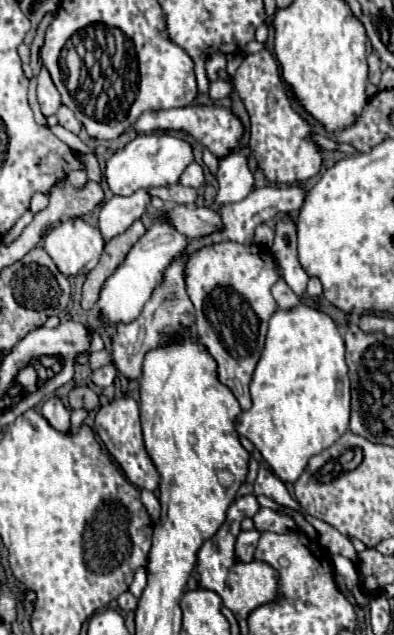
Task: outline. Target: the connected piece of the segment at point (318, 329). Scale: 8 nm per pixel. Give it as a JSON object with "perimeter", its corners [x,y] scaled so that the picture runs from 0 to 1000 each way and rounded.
{"perimeter":[[[756,479],[736,488],[706,485],[680,507],[675,542],[635,605],[635,620],[640,643],[614,649],[599,661],[604,683],[624,687],[655,706],[711,756],[751,759],[772,743],[787,718],[848,699],[883,677],[888,602],[883,576],[873,567],[873,532],[858,526],[853,507],[832,494],[777,479]]]}

